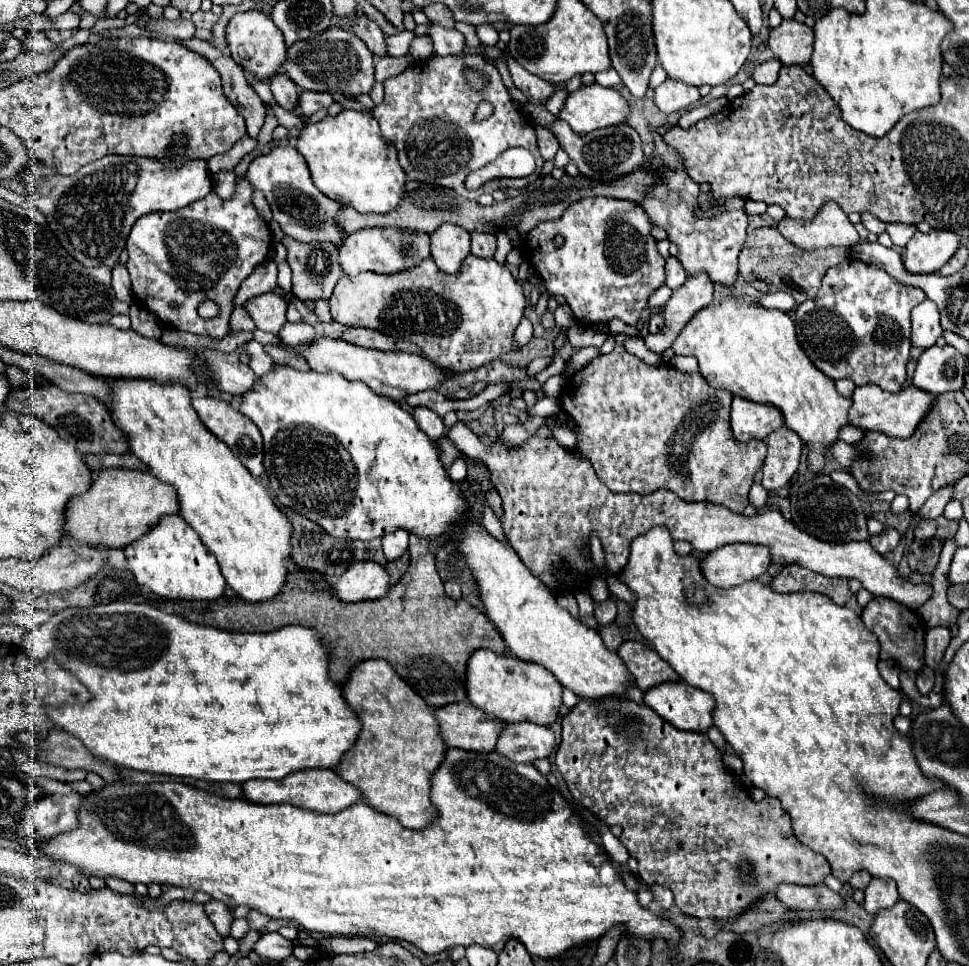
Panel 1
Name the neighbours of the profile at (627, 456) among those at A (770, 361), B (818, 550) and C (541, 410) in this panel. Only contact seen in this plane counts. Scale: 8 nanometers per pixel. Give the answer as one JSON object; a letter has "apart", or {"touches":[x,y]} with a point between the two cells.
{"A":{"touches":[712,386]},"B":{"touches":[651,492]},"C":{"touches":[560,405]}}

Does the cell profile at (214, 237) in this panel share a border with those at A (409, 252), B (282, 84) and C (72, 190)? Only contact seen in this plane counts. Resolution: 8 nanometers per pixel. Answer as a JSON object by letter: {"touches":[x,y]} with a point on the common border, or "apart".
{"A":"apart","B":"apart","C":{"touches":[163,211]}}

